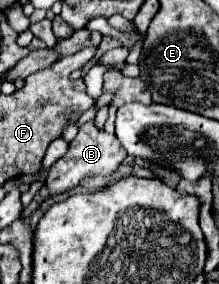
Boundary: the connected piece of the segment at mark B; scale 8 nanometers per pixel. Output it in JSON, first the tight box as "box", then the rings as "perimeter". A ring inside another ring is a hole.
{"box":[45,121,127,195],"perimeter":[[[87,121],[87,123],[83,123],[83,125],[79,127],[77,137],[69,143],[67,153],[51,165],[51,171],[49,171],[49,177],[47,177],[45,187],[47,187],[47,191],[49,191],[51,195],[67,193],[67,191],[79,187],[81,181],[87,179],[87,177],[113,175],[113,173],[119,169],[119,165],[123,163],[125,157],[127,157],[127,153],[121,149],[119,141],[117,141],[113,135],[97,129],[95,121]]]}

